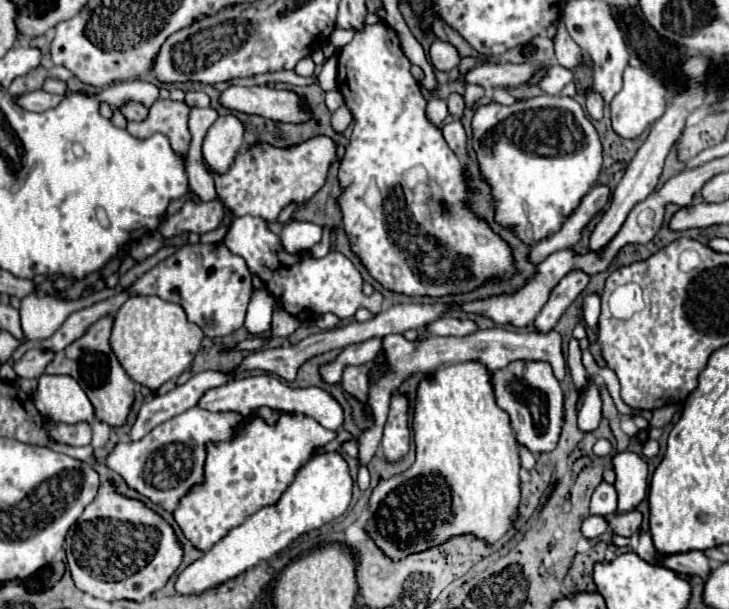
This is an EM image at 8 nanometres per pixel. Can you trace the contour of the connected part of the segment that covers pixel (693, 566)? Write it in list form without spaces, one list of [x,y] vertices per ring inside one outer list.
[[[690,551],[690,553],[682,553],[682,555],[670,555],[670,557],[656,555],[656,557],[658,557],[658,561],[662,561],[672,571],[698,575],[702,579],[708,579],[708,575],[710,575],[708,557],[704,553],[700,553],[700,551]]]

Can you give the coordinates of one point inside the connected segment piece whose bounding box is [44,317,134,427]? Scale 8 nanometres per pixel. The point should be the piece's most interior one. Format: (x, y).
(90, 361)

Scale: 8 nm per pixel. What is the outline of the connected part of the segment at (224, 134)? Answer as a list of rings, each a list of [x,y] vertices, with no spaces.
[[[234,115],[218,117],[216,123],[208,129],[202,143],[202,157],[208,167],[208,173],[222,175],[234,163],[240,147],[244,145],[244,125]]]

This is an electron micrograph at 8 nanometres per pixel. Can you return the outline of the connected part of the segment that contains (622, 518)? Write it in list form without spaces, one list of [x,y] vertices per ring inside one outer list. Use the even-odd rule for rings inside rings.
[[[634,509],[626,515],[612,515],[608,517],[608,525],[610,525],[610,531],[614,535],[620,535],[620,537],[632,537],[638,529],[640,529],[640,523],[642,523],[642,515]]]

